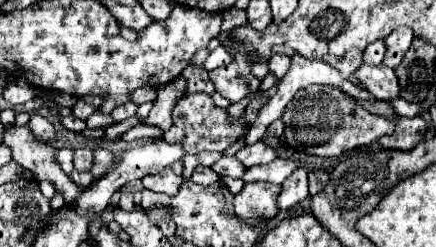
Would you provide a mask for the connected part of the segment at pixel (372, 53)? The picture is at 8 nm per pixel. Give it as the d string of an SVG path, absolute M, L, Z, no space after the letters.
M383 40L371 42L371 44L367 46L367 50L363 52L363 62L365 62L365 64L381 64L381 62L383 62L383 54L385 54L385 44L383 44Z

